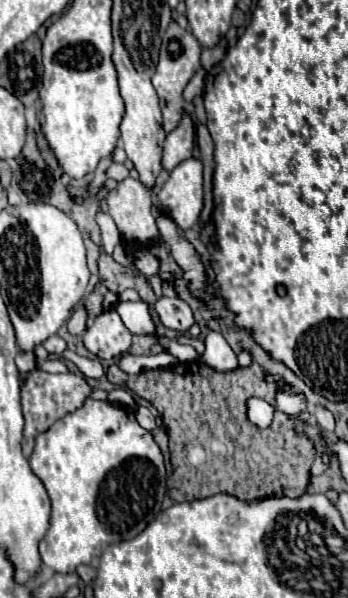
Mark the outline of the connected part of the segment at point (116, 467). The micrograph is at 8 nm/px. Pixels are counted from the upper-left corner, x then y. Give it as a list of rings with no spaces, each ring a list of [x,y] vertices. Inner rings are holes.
[[[87,398],[81,408],[57,420],[47,432],[41,432],[35,440],[29,466],[51,498],[49,530],[39,542],[39,554],[43,564],[53,572],[73,574],[79,564],[89,564],[93,556],[99,556],[101,548],[105,550],[109,544],[135,538],[155,518],[155,504],[159,514],[165,500],[167,468],[159,446],[153,436],[139,426],[133,410],[109,404],[107,400]]]

